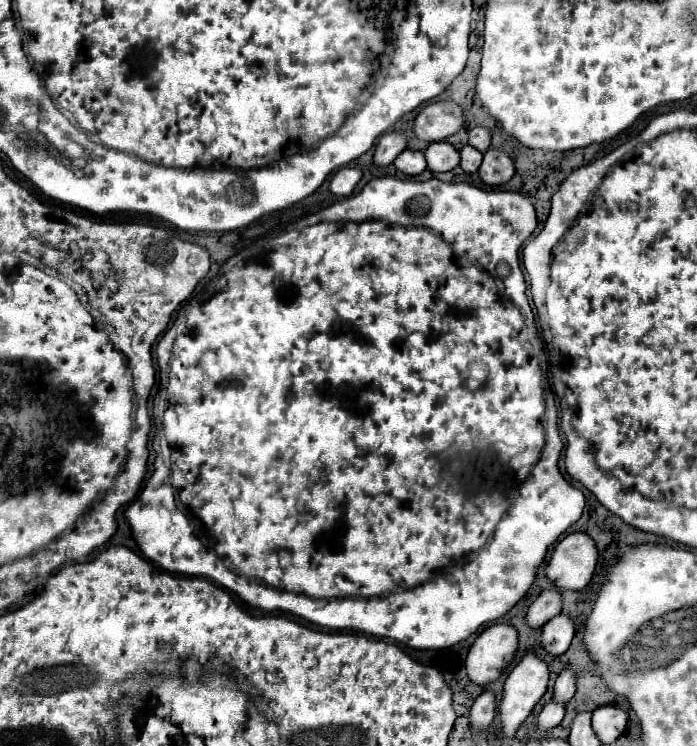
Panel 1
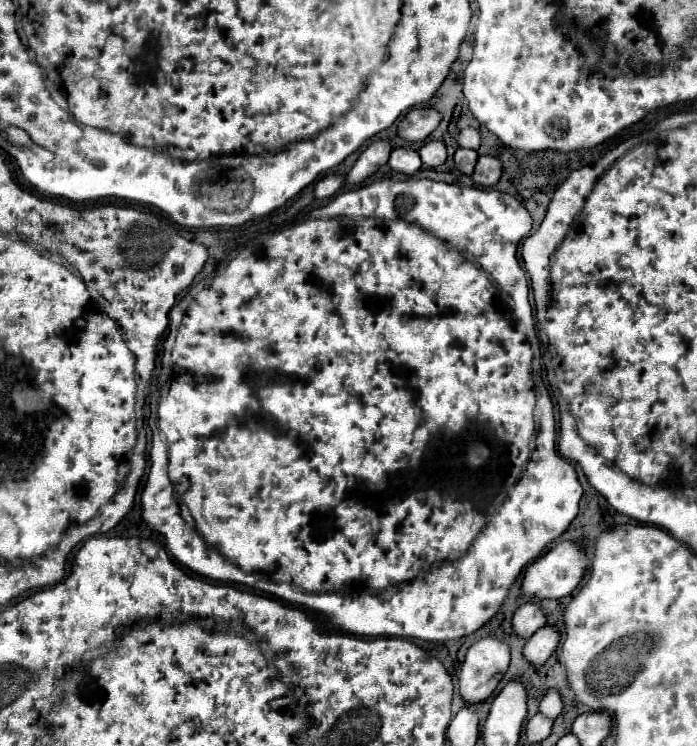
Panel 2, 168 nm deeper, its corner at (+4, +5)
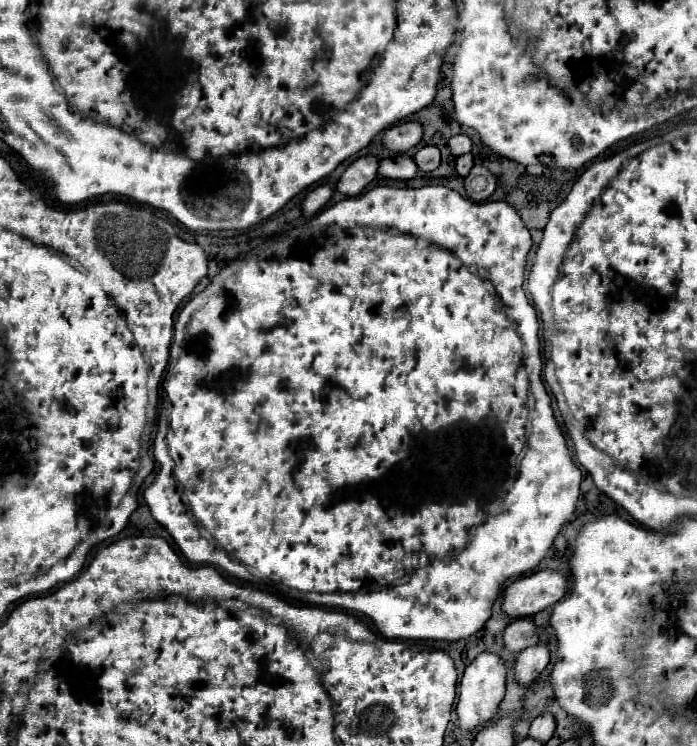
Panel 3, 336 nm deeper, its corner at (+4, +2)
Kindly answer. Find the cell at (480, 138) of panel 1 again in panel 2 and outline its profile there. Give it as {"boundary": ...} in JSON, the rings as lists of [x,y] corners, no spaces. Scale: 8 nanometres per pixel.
{"boundary":[[[466,127],[458,135],[458,145],[466,147],[466,149],[478,149],[480,147],[480,133],[476,129],[472,129],[472,127]]]}

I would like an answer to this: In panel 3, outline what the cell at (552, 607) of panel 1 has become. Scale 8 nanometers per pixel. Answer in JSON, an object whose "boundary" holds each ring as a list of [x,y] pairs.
{"boundary":[[[516,618],[504,630],[504,646],[508,652],[518,654],[528,646],[538,644],[538,630],[530,618]]]}

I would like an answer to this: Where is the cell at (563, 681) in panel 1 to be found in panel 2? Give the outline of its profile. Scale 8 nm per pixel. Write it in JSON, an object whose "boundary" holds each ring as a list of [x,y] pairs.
{"boundary":[[[552,689],[552,691],[548,691],[546,697],[540,701],[540,713],[542,713],[544,717],[556,719],[556,717],[560,715],[560,711],[562,711],[562,699],[560,699],[560,695]]]}

